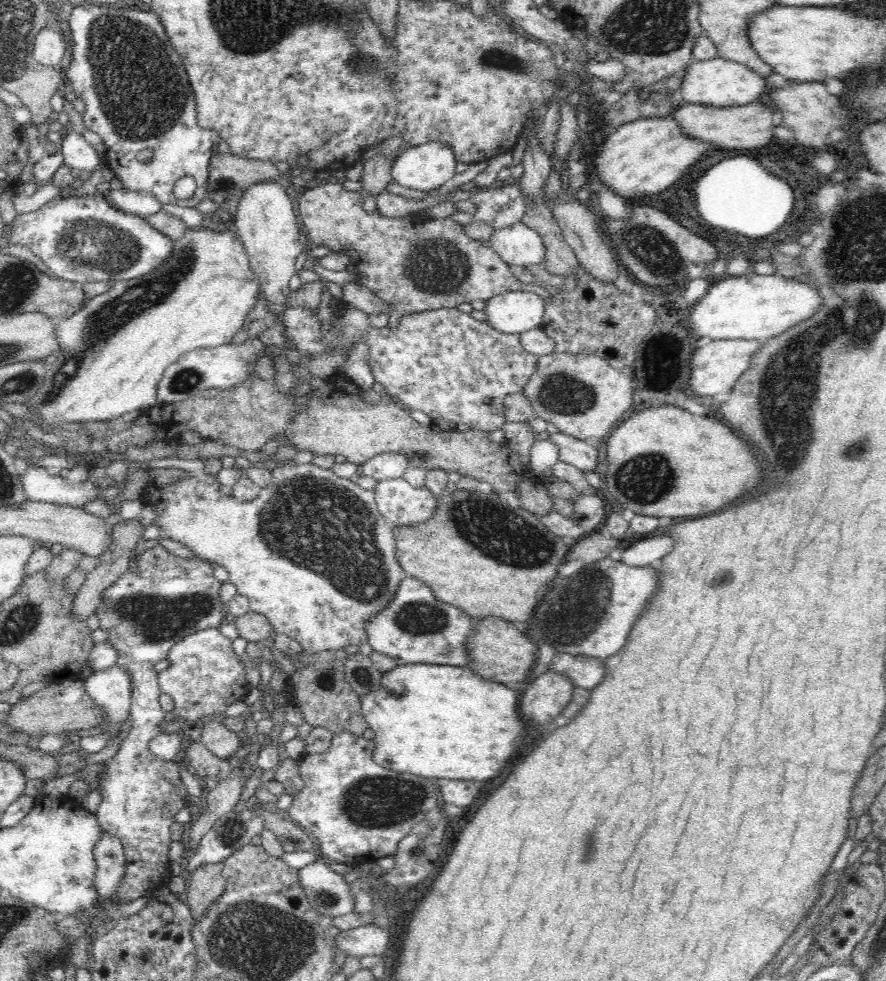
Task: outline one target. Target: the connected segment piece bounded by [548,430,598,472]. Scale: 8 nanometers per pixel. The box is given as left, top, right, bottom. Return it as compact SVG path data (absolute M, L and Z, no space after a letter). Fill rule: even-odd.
M557 430L548 436L556 444L559 460L578 468L582 472L594 472L598 466L598 449L590 441L579 440Z

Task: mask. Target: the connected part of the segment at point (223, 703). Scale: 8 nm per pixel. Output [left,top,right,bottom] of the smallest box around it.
[158,627,252,731]

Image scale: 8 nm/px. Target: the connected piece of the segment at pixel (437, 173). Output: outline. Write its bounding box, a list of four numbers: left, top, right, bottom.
[392,140,455,191]

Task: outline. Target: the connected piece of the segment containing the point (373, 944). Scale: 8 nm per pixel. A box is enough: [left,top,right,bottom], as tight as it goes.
[336,926,390,959]

